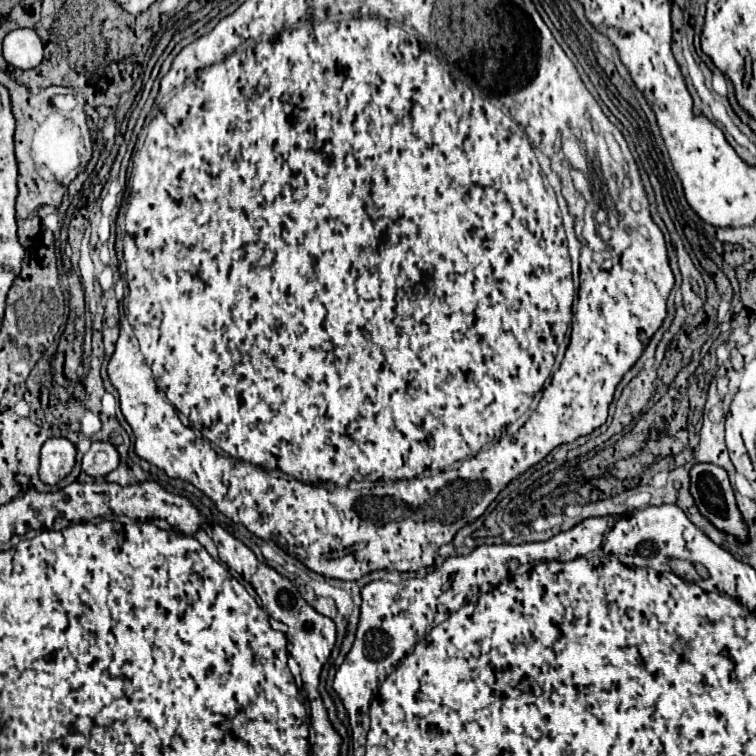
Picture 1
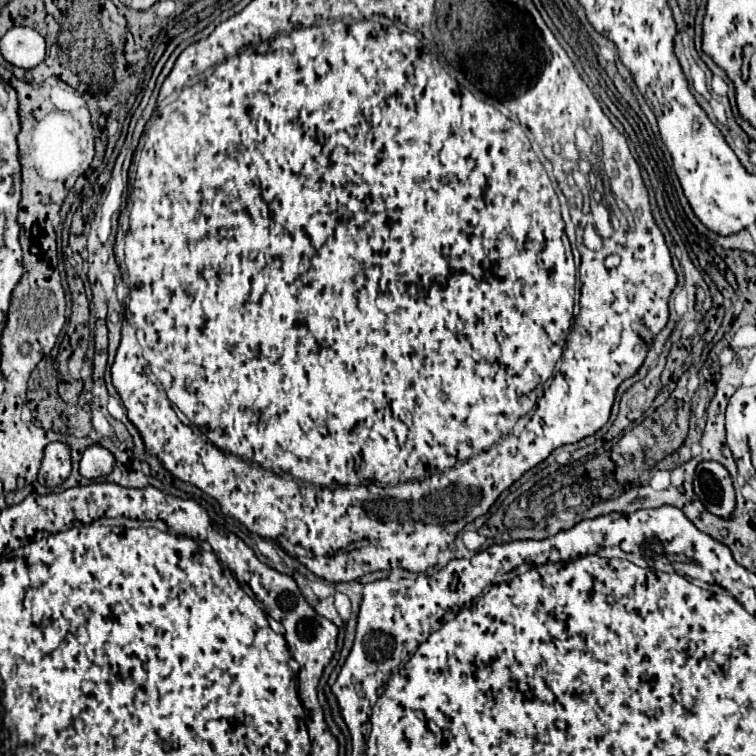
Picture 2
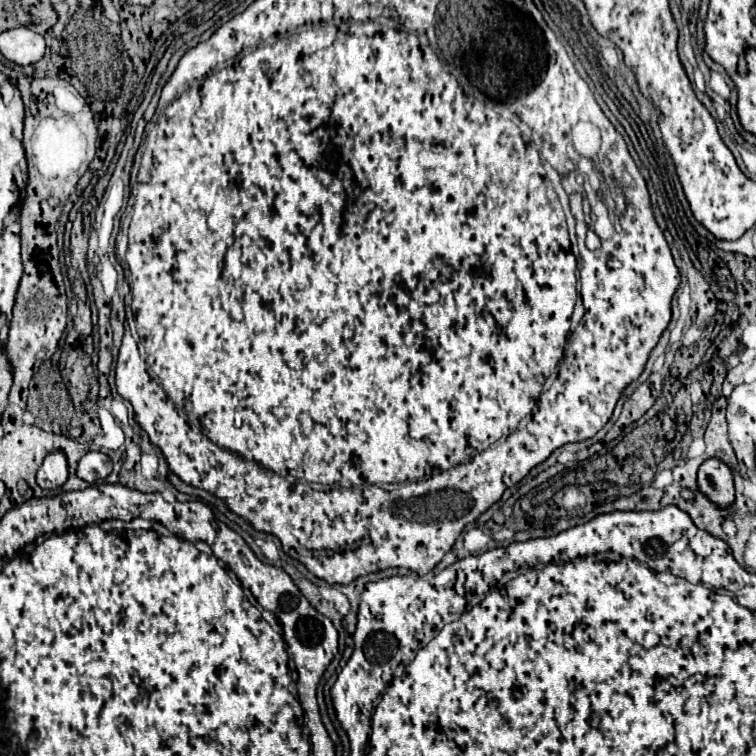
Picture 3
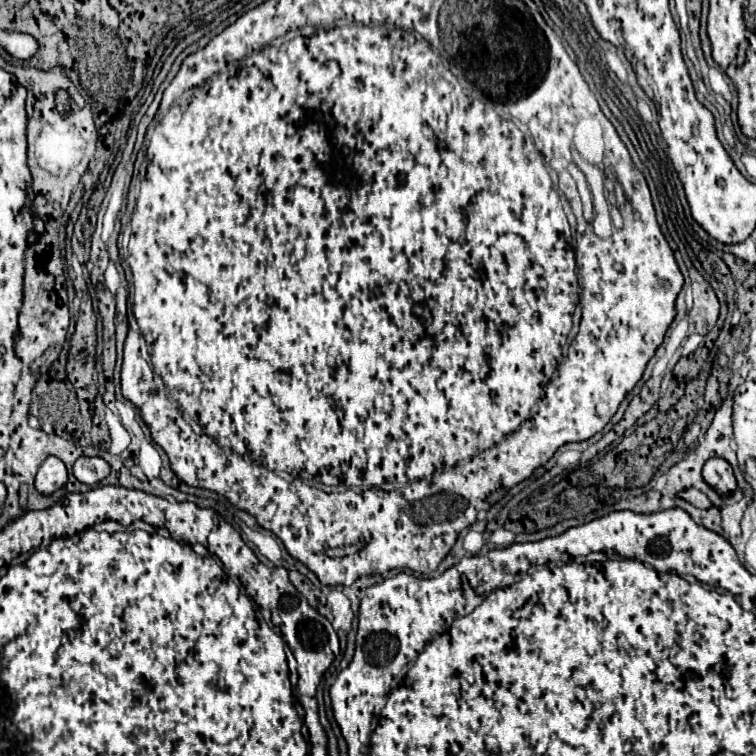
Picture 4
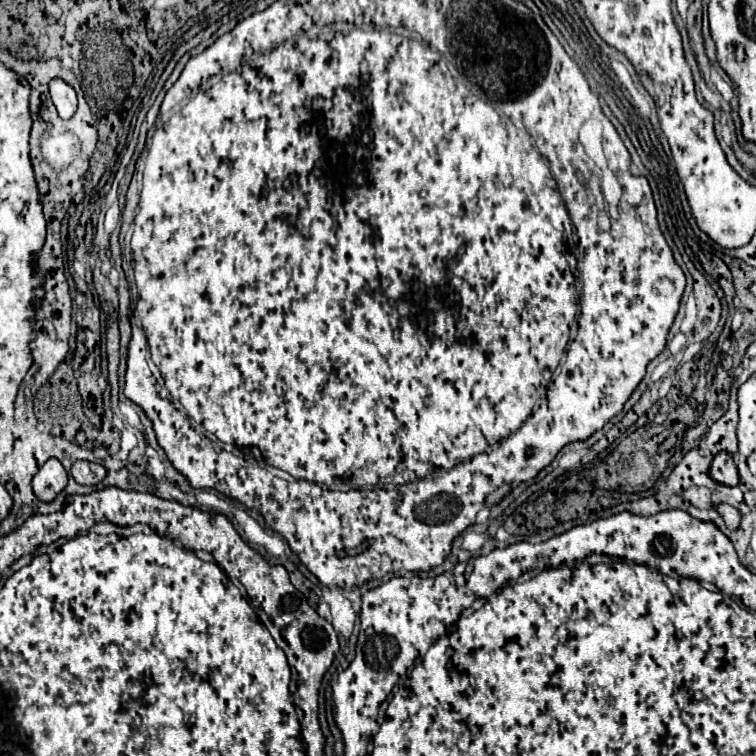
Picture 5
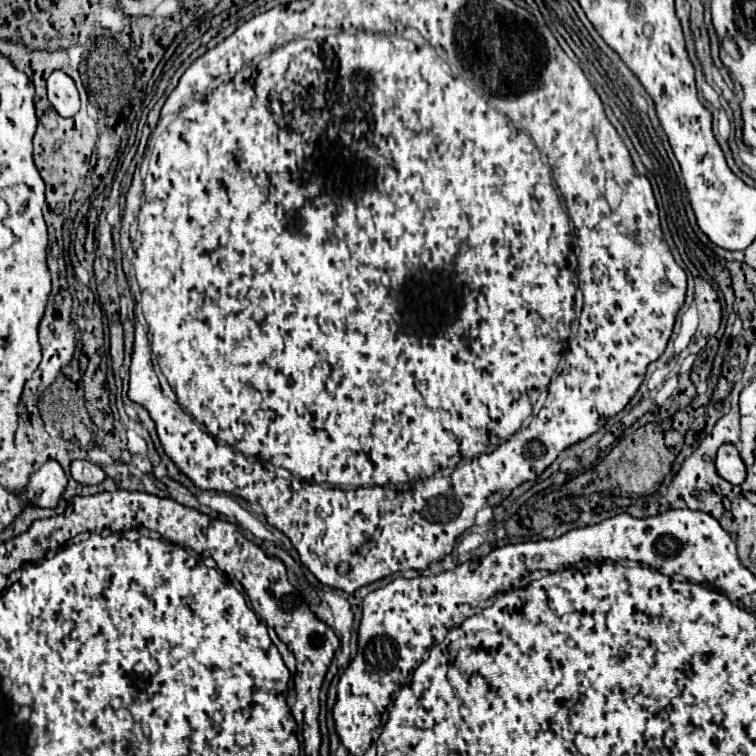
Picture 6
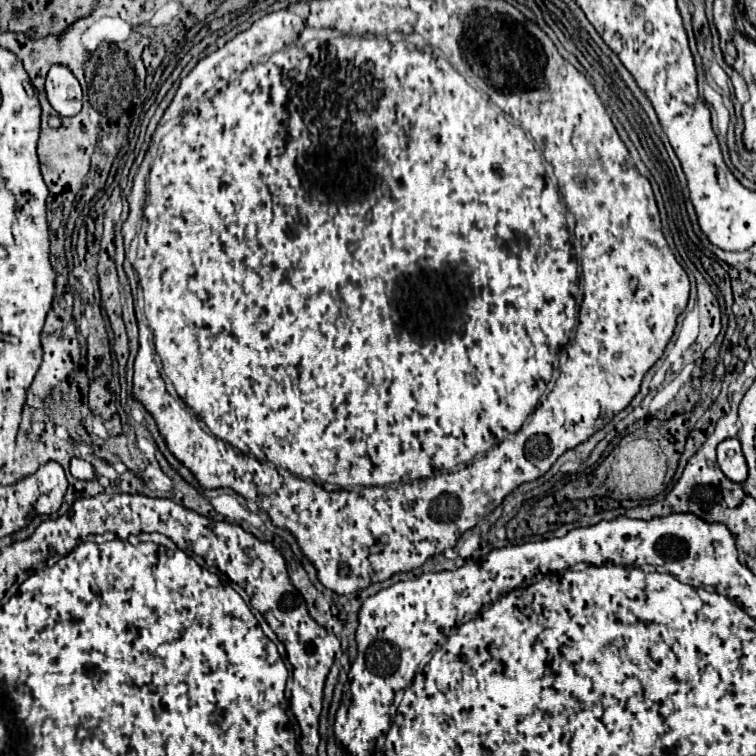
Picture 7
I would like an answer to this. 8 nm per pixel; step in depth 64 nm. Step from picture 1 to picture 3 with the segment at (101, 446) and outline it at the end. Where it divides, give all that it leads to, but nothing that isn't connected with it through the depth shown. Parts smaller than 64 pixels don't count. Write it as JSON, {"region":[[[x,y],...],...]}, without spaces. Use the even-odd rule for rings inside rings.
{"region":[[[88,452],[78,462],[78,478],[82,478],[88,484],[94,484],[98,480],[104,480],[112,472],[112,460],[102,452]]]}

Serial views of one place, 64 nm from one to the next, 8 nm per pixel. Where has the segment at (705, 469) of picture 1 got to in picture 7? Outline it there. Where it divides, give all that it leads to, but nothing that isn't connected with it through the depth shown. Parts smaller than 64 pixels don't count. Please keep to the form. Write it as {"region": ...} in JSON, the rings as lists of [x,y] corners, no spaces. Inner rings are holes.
{"region":[[[728,438],[718,444],[718,466],[732,482],[744,482],[748,478],[748,464],[738,438]]]}

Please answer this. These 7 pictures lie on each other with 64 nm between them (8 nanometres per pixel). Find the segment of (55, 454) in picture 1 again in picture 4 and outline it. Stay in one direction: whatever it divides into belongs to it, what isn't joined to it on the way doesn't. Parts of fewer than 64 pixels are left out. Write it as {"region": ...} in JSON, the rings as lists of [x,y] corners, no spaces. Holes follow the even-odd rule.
{"region":[[[56,456],[46,458],[36,476],[36,490],[44,496],[50,496],[56,490],[60,490],[66,482],[68,482],[68,472],[62,460]]]}

